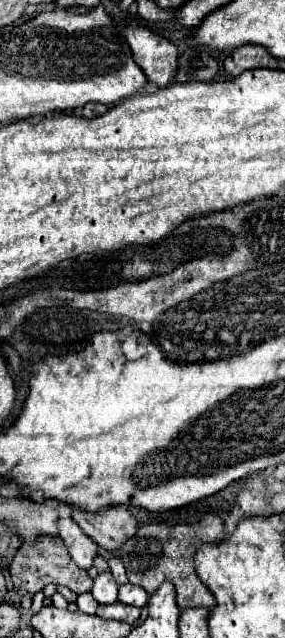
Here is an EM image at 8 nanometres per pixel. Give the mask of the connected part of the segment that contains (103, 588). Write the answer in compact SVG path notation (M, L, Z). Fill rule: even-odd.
M102 571L102 573L96 575L94 587L92 587L90 593L98 603L108 605L108 603L114 603L118 599L118 585L108 571Z

